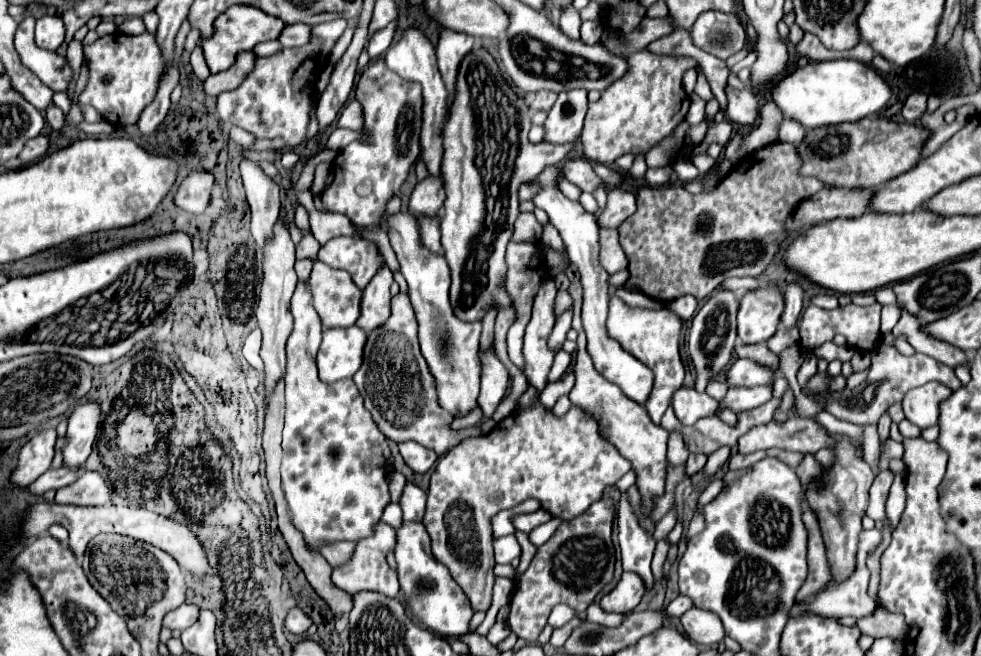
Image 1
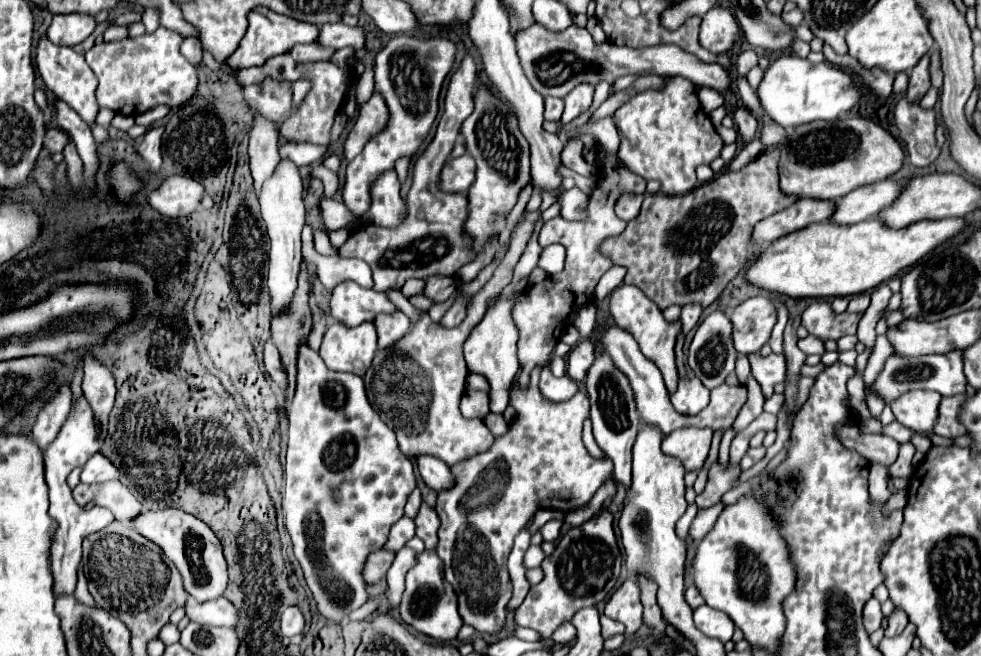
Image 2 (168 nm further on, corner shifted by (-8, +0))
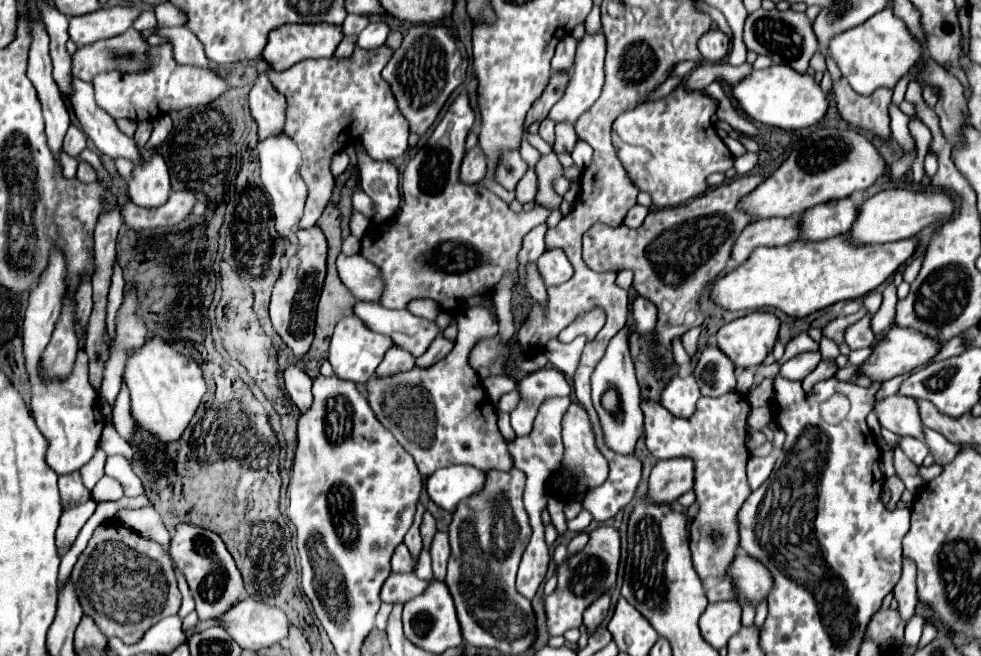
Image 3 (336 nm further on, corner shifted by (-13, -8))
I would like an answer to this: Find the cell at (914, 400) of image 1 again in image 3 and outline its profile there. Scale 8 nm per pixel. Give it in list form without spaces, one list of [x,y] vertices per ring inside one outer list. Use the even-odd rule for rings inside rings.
[[[889,396],[885,400],[875,402],[875,412],[883,428],[899,434],[899,436],[913,436],[923,440],[923,422],[919,416],[919,404],[913,398],[905,396]]]

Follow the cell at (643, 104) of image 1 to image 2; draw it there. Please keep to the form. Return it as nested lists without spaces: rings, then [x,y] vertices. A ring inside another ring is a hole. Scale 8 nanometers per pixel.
[[[682,76],[670,78],[662,90],[646,90],[630,98],[614,112],[614,124],[620,132],[618,158],[644,180],[658,180],[660,192],[668,196],[696,188],[696,166],[710,164],[724,146],[700,106],[696,86]]]

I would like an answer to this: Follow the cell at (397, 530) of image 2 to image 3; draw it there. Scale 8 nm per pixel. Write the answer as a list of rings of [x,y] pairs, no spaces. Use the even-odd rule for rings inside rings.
[[[399,544],[395,548],[393,558],[391,558],[391,568],[393,568],[393,572],[413,572],[415,560],[409,556],[409,550],[405,544]]]

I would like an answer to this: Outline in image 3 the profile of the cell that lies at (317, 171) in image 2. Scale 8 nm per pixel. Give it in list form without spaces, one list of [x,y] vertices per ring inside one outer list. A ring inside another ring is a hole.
[[[355,190],[353,196],[351,196],[351,200],[353,200],[353,208],[355,208],[355,210],[363,212],[367,218],[371,216],[371,202],[369,202],[369,196],[365,196],[361,190]]]

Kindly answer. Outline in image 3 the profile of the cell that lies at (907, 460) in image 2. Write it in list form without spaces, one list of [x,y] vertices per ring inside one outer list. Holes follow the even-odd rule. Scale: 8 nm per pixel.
[[[901,438],[899,448],[901,448],[901,450],[907,454],[907,458],[911,458],[913,464],[917,464],[917,466],[921,466],[921,464],[923,464],[923,458],[929,454],[927,446],[925,446],[921,440],[917,440],[917,438]]]

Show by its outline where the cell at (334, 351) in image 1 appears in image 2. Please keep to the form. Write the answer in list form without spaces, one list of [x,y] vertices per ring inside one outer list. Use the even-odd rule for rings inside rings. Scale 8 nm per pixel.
[[[332,322],[324,332],[320,356],[334,372],[352,372],[364,376],[376,354],[376,328],[372,322],[360,326],[346,326]]]

